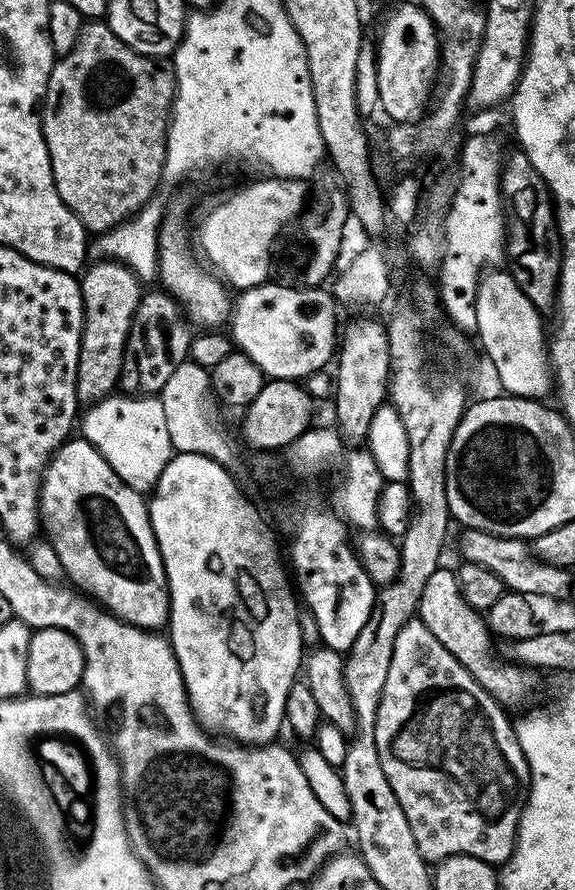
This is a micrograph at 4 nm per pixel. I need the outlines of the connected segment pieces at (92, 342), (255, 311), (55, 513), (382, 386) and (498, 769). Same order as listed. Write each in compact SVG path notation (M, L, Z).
M105 260L95 261L85 269L80 278L80 290L84 320L76 399L81 405L90 406L111 395L119 385L133 316L142 297L142 284L125 263Z
M265 282L253 288L245 288L235 297L234 307L230 313L230 325L232 324L230 337L233 345L235 345L239 351L247 355L251 362L254 362L255 366L261 369L265 377L274 380L293 380L297 382L303 381L303 376L308 376L308 378L315 377L317 372L329 367L329 365L327 365L328 359L330 359L330 361L333 359L334 353L338 348L338 343L336 344L336 308L338 309L338 301L336 297L332 295L331 291L324 286L318 288L301 288L287 282L279 282L280 284L272 283L273 282Z
M69 438L65 440L58 451L52 455L48 465L44 467L44 476L40 480L40 522L43 535L48 535L48 540L52 543L53 550L56 551L56 560L60 563L61 570L72 579L70 584L73 589L83 592L85 596L95 600L101 608L111 612L119 620L124 620L127 624L133 624L136 628L160 630L167 625L168 611L170 610L172 599L168 597L166 570L162 562L162 554L158 550L156 539L152 533L145 497L130 486L126 486L126 482L122 482L122 478L118 478L118 474L114 474L114 470L106 462L106 458L102 458L102 454L89 440L83 438Z
M374 318L364 321L360 326L360 330L354 330L349 334L346 340L346 347L343 345L339 349L336 358L337 362L338 368L334 370L336 420L339 430L351 438L351 443L356 444L367 439L371 420L377 409L385 403L388 394L387 380L391 375L391 364L389 362L387 325L382 320L380 322Z
M418 618L410 619L402 630L398 630L398 638L394 638L394 655L390 657L390 671L386 674L386 686L382 690L382 702L376 719L376 749L382 762L382 770L386 774L386 782L390 782L390 790L398 798L398 806L402 806L402 814L406 814L406 822L410 822L410 831L414 834L414 842L418 846L418 854L429 862L439 862L452 855L470 855L481 859L493 866L503 866L512 856L516 845L516 831L528 805L528 789L532 787L530 766L522 754L522 746L518 746L518 738L513 721L496 699L484 689L473 676L468 673L466 666L430 634L428 627Z

